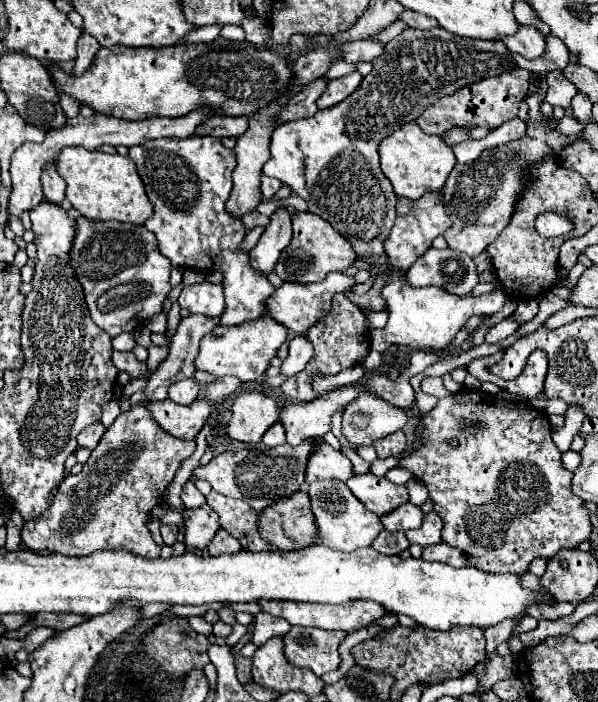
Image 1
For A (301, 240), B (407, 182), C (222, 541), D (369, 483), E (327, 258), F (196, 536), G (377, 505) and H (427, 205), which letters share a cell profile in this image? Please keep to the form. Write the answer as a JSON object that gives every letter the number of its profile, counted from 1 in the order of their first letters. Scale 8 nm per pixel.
{"A":1,"B":2,"C":3,"D":4,"E":1,"F":5,"G":4,"H":6}

